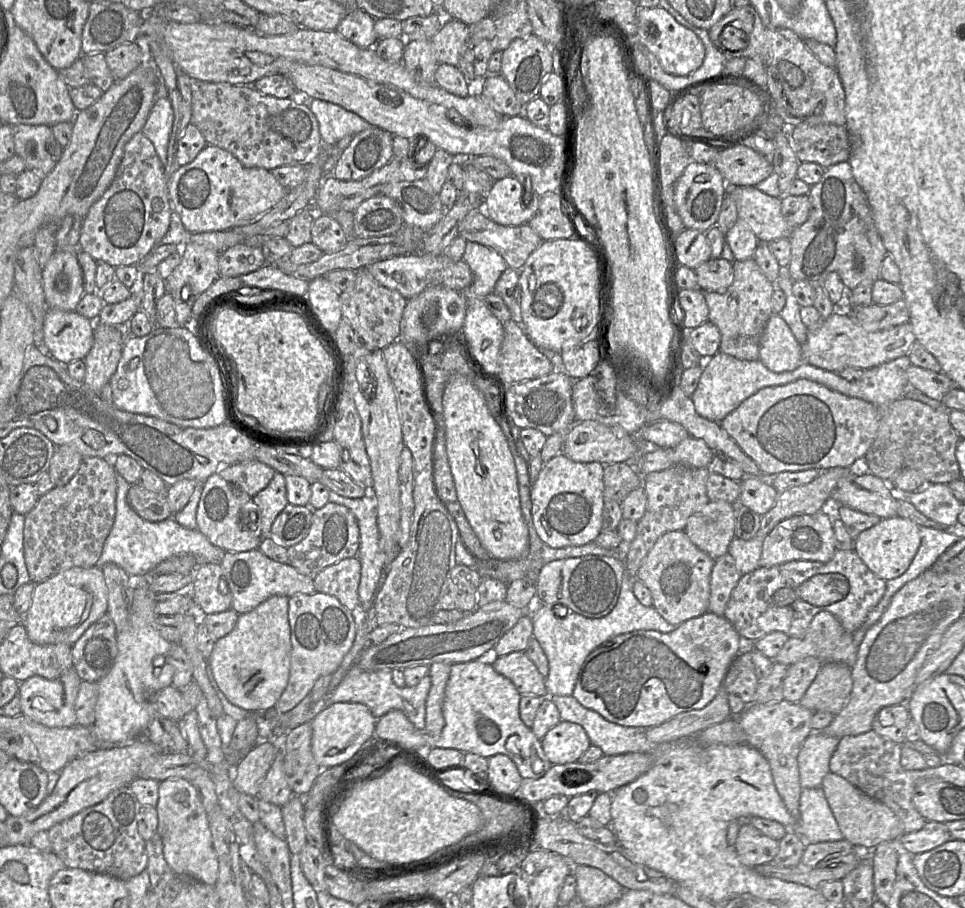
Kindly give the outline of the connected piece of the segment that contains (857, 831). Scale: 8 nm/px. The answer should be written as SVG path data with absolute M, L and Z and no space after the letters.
M827 773L821 783L827 802L844 839L856 847L856 853L869 856L880 843L899 839L904 829L899 817L884 803L868 796L845 778Z

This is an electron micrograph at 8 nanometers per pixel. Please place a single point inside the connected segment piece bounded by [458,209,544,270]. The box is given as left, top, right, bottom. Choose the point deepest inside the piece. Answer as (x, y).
(515, 244)

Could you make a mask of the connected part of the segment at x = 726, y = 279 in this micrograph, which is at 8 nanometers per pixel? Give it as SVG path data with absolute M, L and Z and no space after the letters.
M724 258L710 259L696 269L698 287L703 292L724 293L734 280L733 262Z

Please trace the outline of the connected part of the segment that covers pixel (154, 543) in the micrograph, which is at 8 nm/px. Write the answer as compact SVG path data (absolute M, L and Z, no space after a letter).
M117 472L116 484L114 522L95 566L102 568L107 563L113 563L122 568L132 578L146 578L149 577L149 571L160 562L177 555L191 555L197 560L198 565L221 563L226 551L213 545L197 529L196 513L203 491L203 484L199 484L195 488L189 502L181 511L158 522L144 520L130 507L126 496L131 484Z

